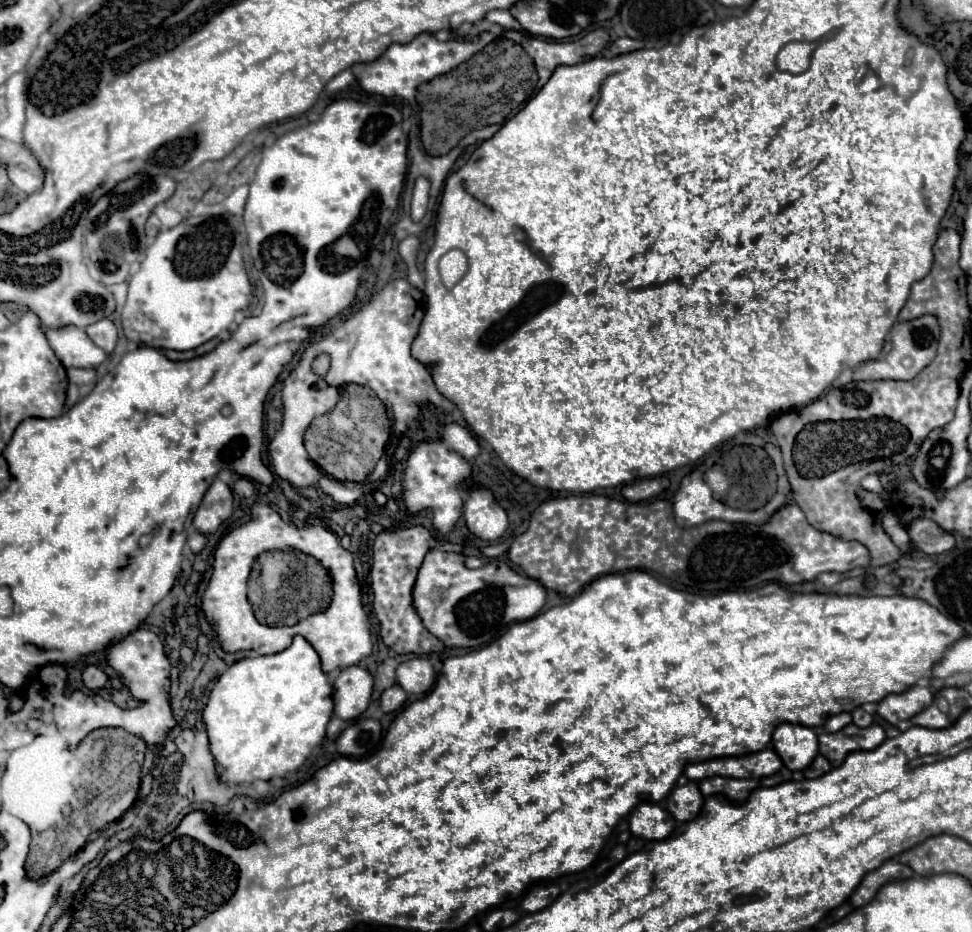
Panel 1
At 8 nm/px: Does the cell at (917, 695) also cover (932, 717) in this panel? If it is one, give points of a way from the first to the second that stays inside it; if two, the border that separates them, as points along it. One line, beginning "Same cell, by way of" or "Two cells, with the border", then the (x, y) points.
Two cells, with the border (910, 721), (916, 714), (928, 708), (935, 699)

